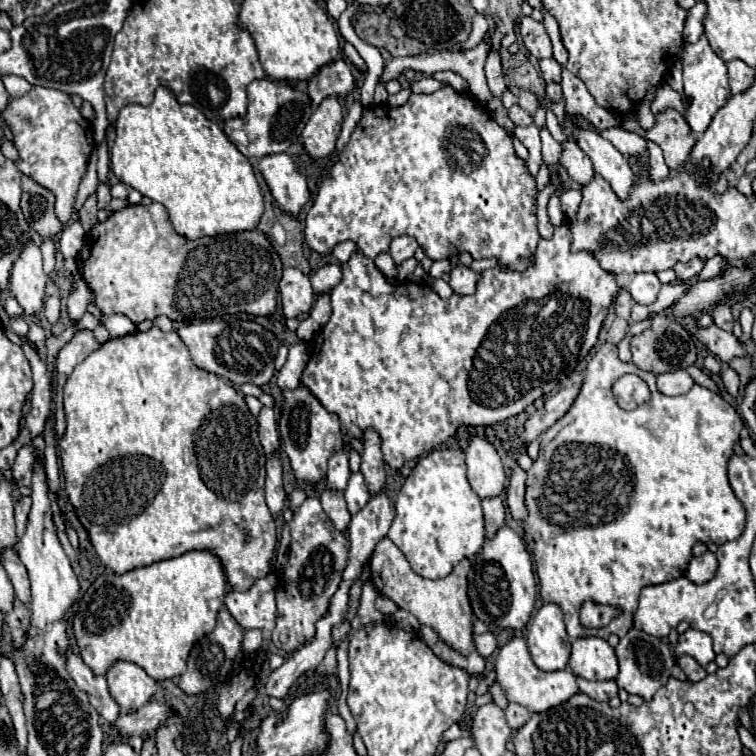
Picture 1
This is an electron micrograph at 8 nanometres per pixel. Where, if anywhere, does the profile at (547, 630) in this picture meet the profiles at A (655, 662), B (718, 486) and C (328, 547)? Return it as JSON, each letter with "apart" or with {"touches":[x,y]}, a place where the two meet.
{"A":"apart","B":{"touches":[563,616]},"C":"apart"}

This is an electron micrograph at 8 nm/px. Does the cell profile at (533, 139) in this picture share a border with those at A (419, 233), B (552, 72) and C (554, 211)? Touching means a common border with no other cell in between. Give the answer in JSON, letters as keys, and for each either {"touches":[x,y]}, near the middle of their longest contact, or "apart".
{"A":{"touches":[529,170]},"B":"apart","C":"apart"}

